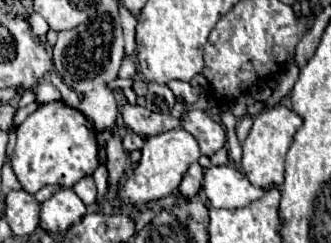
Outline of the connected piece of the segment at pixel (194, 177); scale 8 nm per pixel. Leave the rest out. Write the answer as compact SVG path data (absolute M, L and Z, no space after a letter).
M193 163L193 165L187 169L187 173L183 175L181 185L177 187L179 195L181 195L183 199L193 199L193 197L197 197L199 191L201 191L201 177L203 177L203 167L201 167L199 163Z

